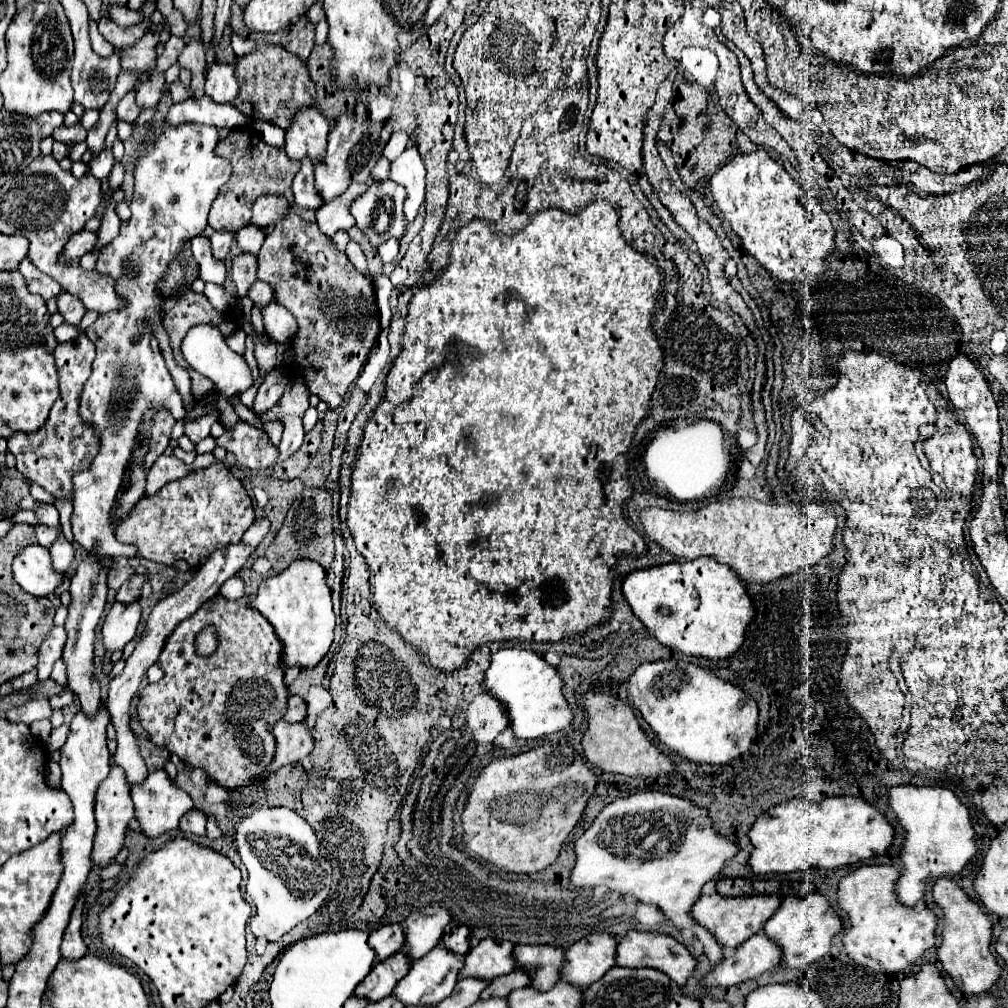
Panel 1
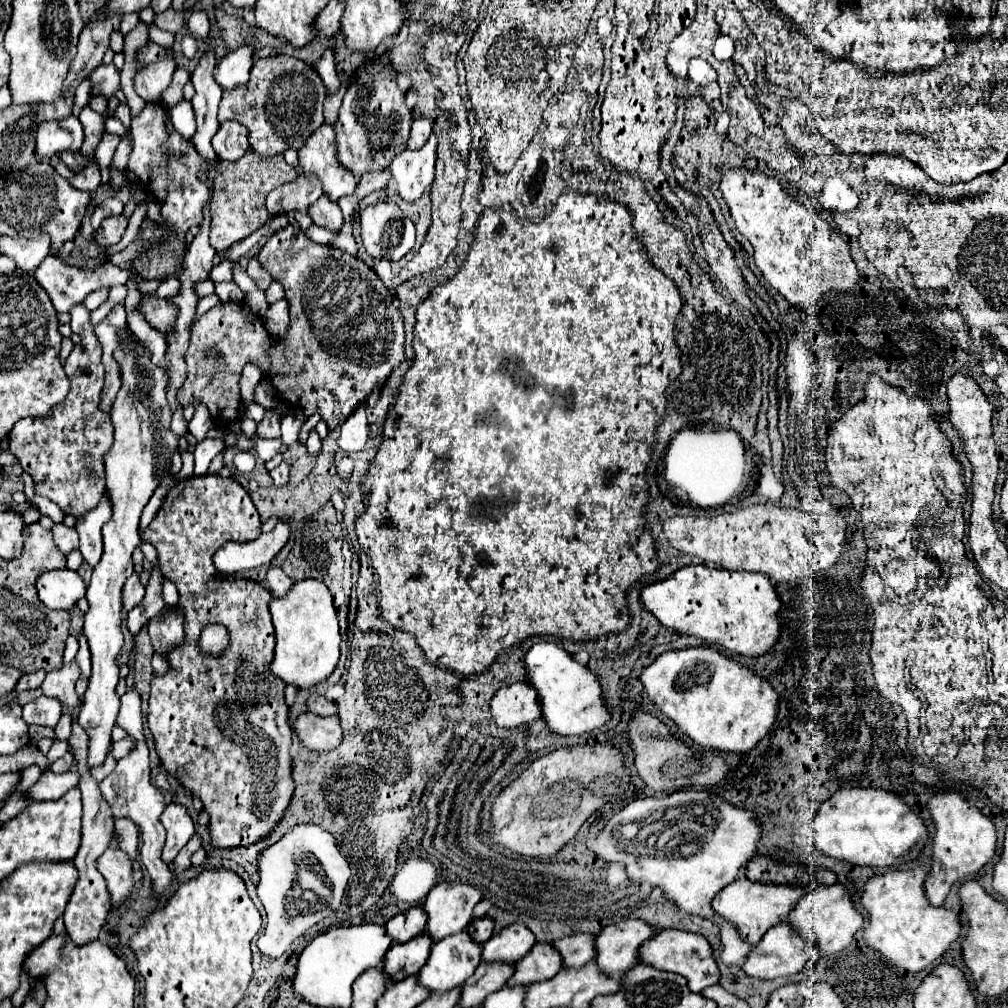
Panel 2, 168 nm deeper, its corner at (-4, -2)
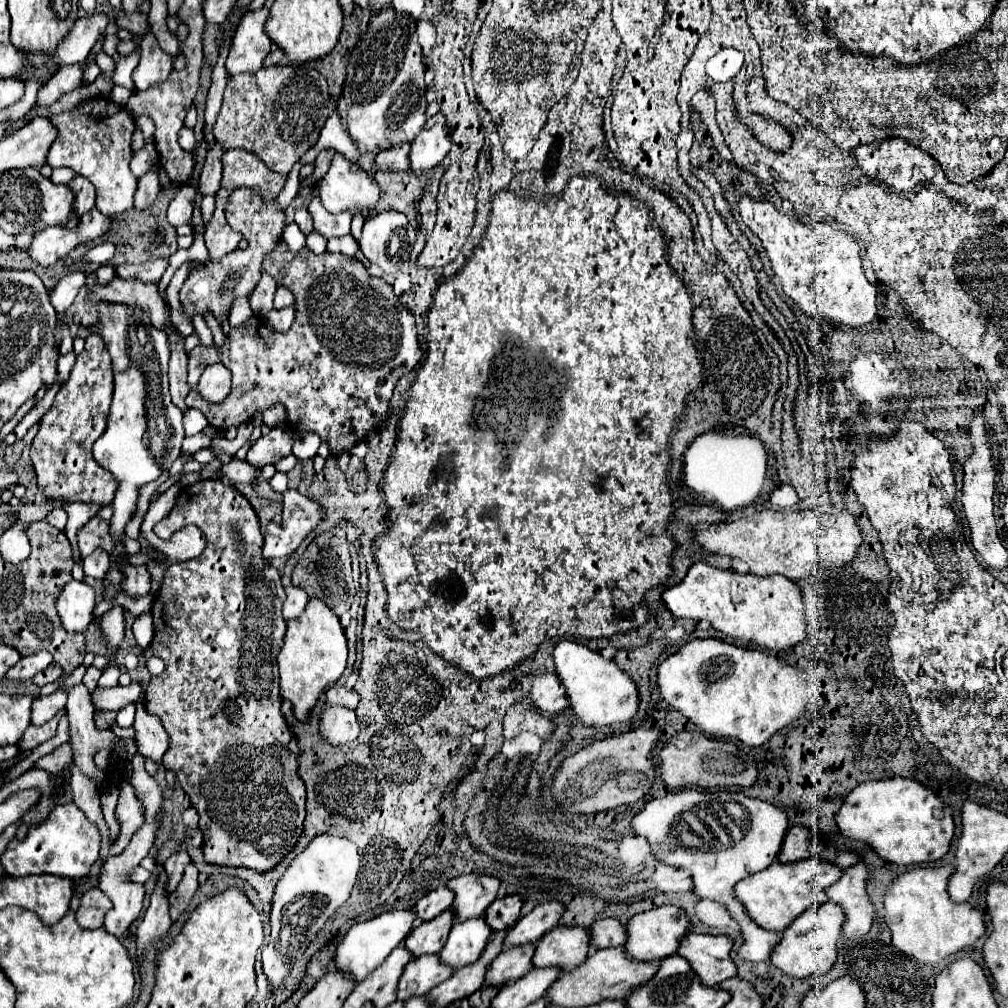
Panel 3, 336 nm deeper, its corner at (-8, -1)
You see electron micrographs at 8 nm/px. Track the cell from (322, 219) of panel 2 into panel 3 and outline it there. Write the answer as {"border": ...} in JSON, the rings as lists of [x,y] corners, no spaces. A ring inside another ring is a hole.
{"border":[[[312,199],[310,205],[308,205],[308,211],[312,213],[312,219],[314,219],[314,229],[324,237],[324,239],[330,239],[330,237],[344,237],[350,233],[350,221],[352,221],[352,215],[350,213],[338,213],[338,215],[332,215],[324,209],[324,205],[320,205],[320,199]]]}

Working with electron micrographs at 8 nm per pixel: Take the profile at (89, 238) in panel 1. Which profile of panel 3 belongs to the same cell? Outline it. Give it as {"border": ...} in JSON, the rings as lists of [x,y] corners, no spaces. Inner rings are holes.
{"border":[[[152,165],[140,179],[138,179],[138,189],[134,195],[134,207],[136,209],[146,209],[150,203],[156,199],[160,193],[160,177],[158,177],[158,165]]]}

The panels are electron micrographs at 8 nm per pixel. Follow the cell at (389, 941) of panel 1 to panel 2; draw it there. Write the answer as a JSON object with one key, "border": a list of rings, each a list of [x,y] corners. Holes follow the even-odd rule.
{"border":[[[420,906],[410,908],[404,914],[394,916],[386,924],[386,932],[394,940],[394,944],[404,944],[404,942],[412,940],[414,936],[422,934],[424,928],[426,928],[426,914],[424,914],[424,910]]]}

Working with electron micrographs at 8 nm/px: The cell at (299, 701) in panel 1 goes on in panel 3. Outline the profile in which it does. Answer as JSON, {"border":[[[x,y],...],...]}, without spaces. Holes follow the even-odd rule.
{"border":[[[332,687],[326,691],[326,705],[344,705],[348,709],[356,709],[360,697],[356,691],[342,687]]]}

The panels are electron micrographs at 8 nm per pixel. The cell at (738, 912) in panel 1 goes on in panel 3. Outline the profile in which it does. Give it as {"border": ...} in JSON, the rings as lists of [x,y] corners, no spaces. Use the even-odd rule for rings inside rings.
{"border":[[[810,857],[808,861],[798,861],[792,865],[782,865],[774,861],[770,867],[742,879],[736,885],[736,897],[744,903],[748,915],[764,929],[784,931],[800,913],[824,903],[826,889],[842,877],[842,869],[820,857]]]}

